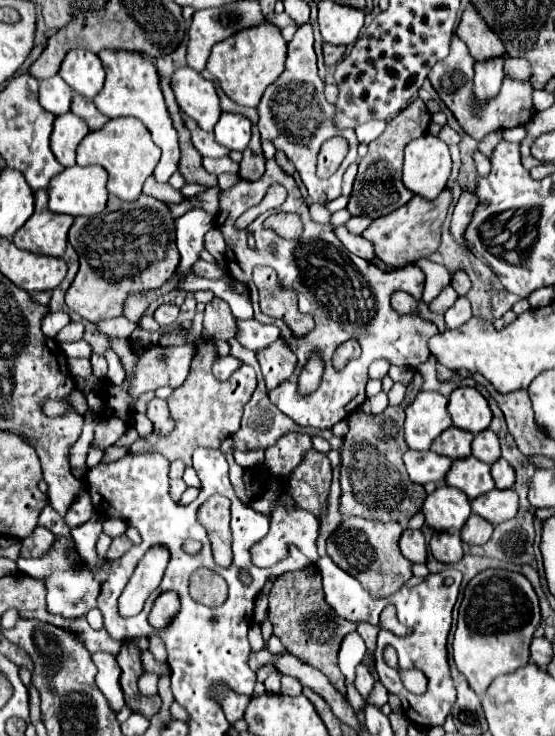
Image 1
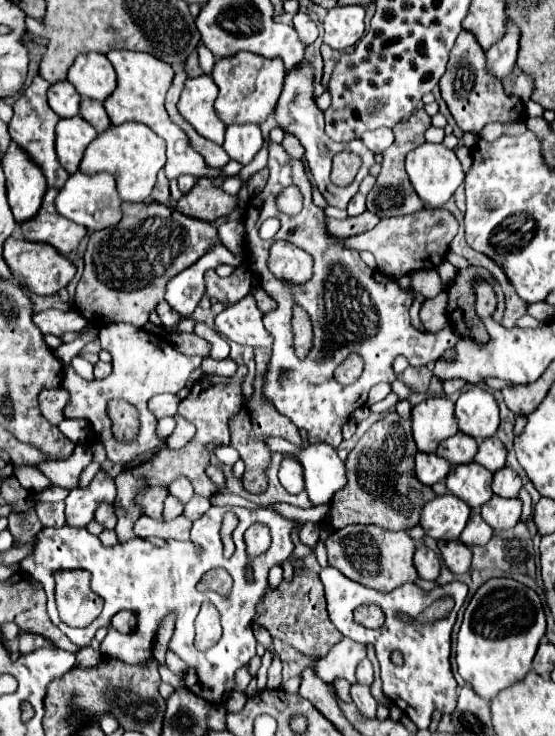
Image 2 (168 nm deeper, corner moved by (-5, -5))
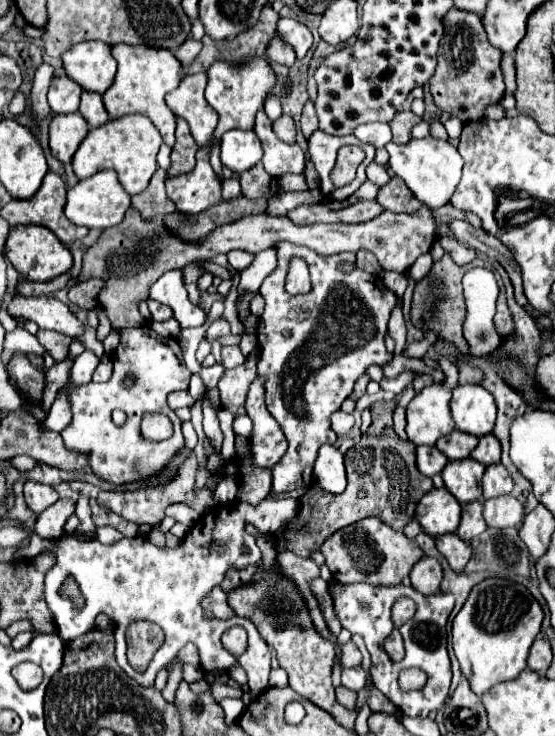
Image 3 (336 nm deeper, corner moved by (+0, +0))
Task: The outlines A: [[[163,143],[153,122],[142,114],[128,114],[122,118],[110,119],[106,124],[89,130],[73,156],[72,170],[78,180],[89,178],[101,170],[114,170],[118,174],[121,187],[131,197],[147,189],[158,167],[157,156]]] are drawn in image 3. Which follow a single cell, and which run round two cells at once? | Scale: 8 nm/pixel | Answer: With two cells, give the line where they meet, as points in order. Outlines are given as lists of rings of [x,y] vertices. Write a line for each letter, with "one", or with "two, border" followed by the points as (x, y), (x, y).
A: one

